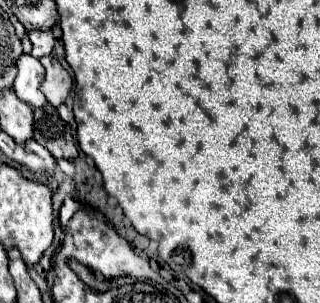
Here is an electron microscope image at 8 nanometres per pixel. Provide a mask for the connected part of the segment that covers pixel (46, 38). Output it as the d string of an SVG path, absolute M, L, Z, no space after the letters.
M34 29L34 31L28 33L28 37L30 37L30 41L32 41L32 55L34 55L36 59L46 57L46 55L52 53L54 35L52 35L50 29L48 29L48 31L38 31L38 29Z

